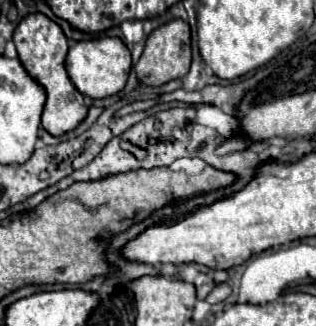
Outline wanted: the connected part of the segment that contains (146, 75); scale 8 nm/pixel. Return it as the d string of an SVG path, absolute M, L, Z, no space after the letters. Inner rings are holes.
M173 20L173 22L163 24L161 28L157 28L149 34L145 50L139 58L139 62L135 64L135 74L137 74L141 84L157 88L165 82L183 78L189 72L189 66L191 66L191 30L189 30L189 24L183 20Z

